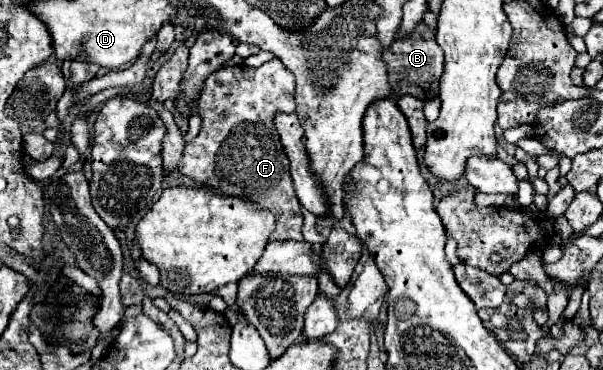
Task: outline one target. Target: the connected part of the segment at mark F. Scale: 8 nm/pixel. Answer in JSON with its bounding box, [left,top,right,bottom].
[179,58,303,240]

